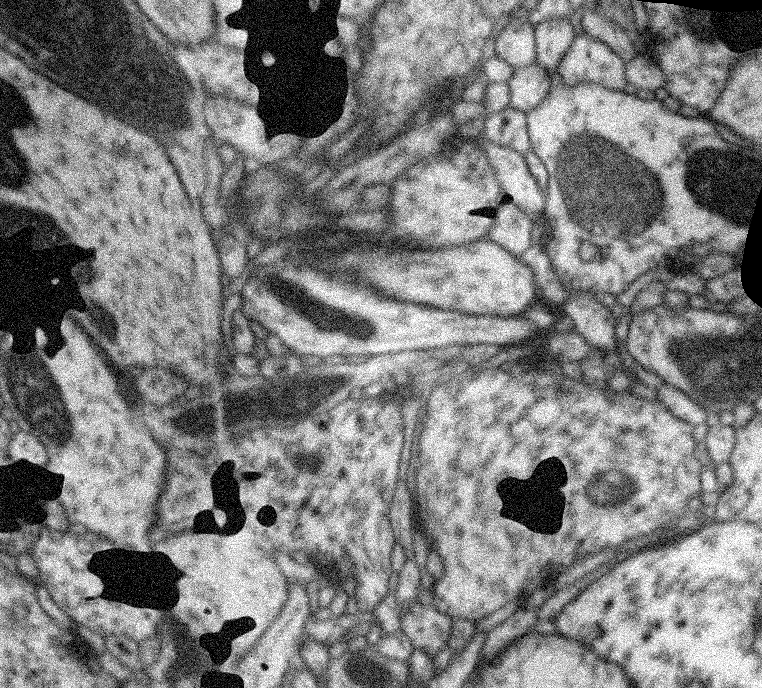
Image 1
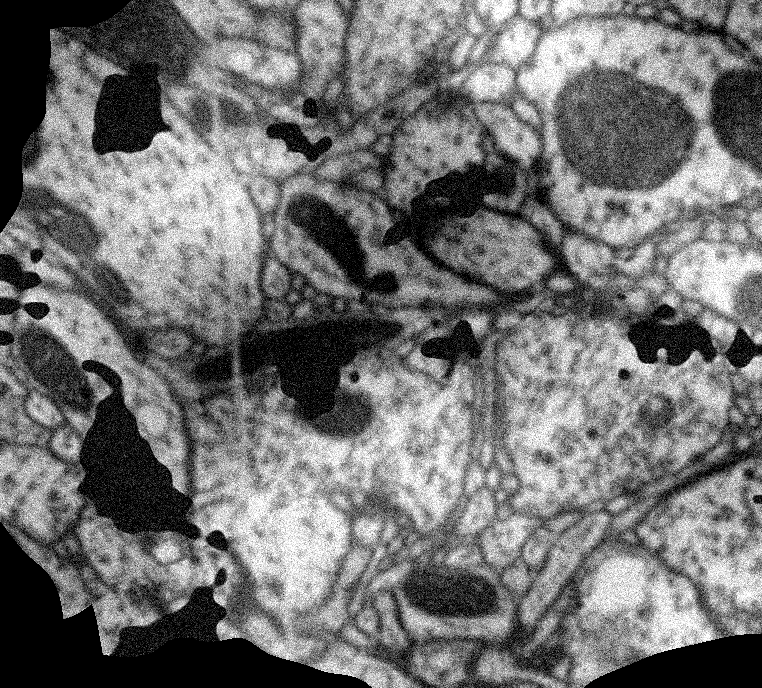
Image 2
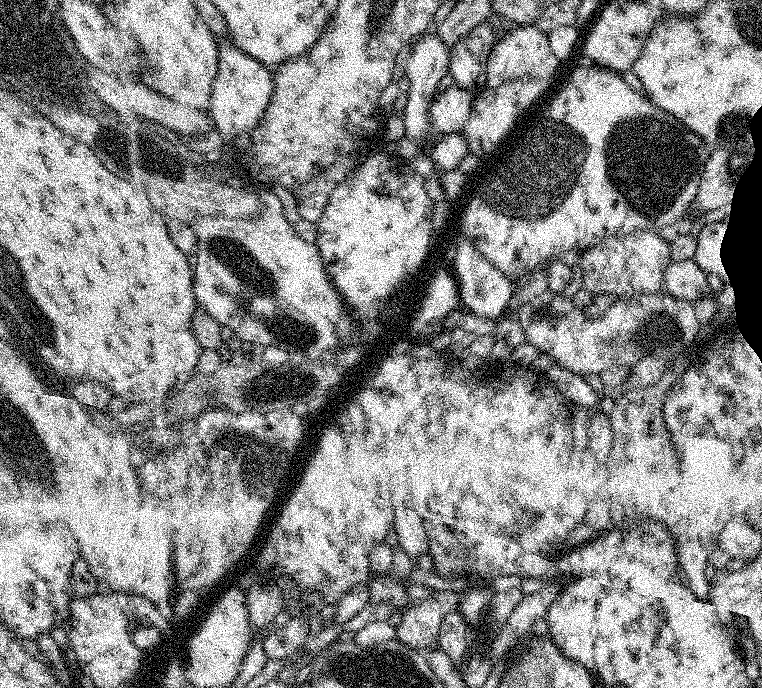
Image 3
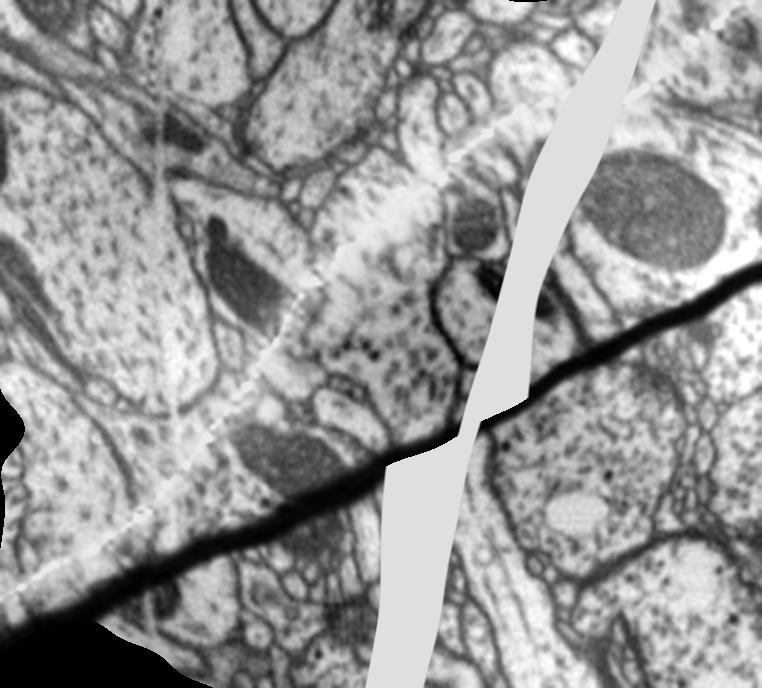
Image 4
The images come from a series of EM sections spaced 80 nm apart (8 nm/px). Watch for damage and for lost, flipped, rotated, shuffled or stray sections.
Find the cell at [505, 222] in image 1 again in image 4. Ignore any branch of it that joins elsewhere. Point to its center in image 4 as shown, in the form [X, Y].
[480, 229]

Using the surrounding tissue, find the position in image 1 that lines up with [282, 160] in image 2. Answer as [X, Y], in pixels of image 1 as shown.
[248, 224]

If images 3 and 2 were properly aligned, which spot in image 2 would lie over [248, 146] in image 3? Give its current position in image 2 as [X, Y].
[325, 85]

